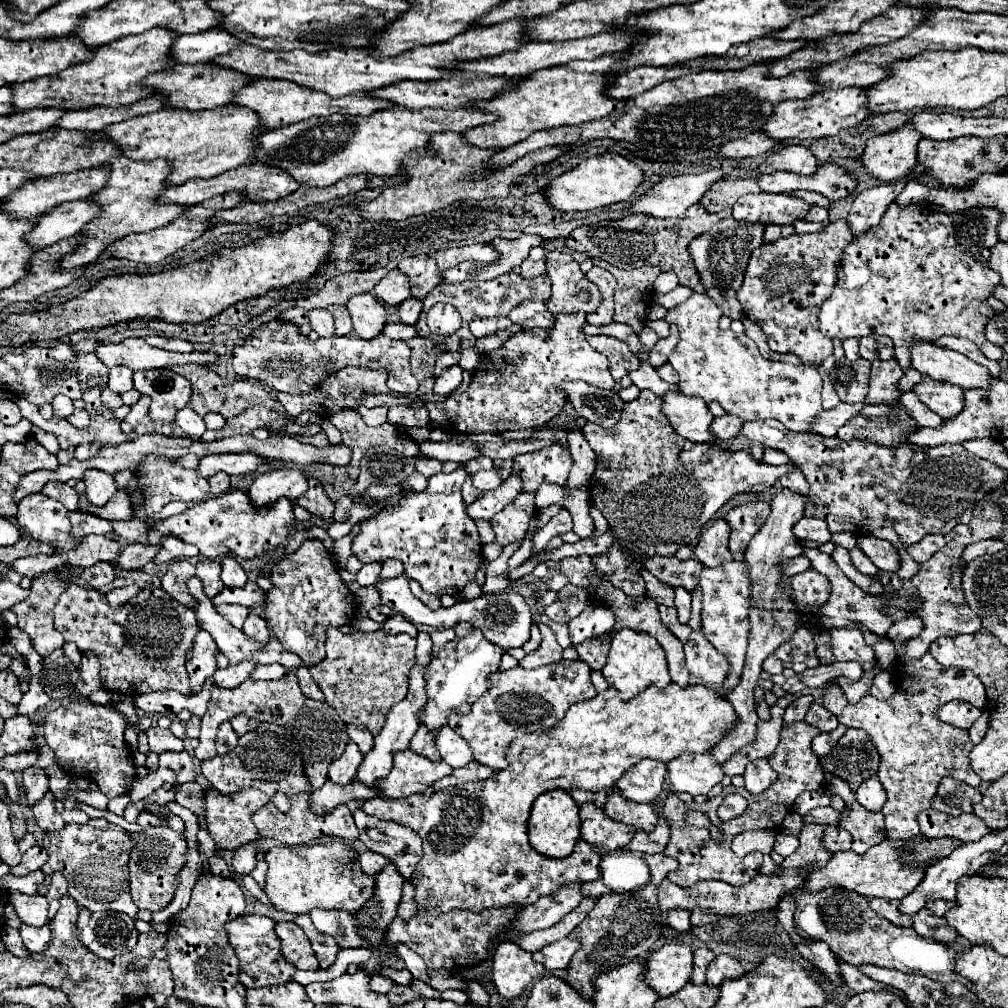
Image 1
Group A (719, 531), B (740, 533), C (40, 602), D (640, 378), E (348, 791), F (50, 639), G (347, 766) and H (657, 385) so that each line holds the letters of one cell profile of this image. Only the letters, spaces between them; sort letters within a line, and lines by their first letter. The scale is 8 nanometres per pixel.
A
B
C F
D H
E
G

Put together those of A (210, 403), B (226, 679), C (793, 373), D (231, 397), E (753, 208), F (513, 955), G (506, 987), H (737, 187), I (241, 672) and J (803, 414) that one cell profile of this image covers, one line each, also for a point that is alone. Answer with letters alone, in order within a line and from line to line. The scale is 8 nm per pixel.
A D
B I
C J
E
F G
H

